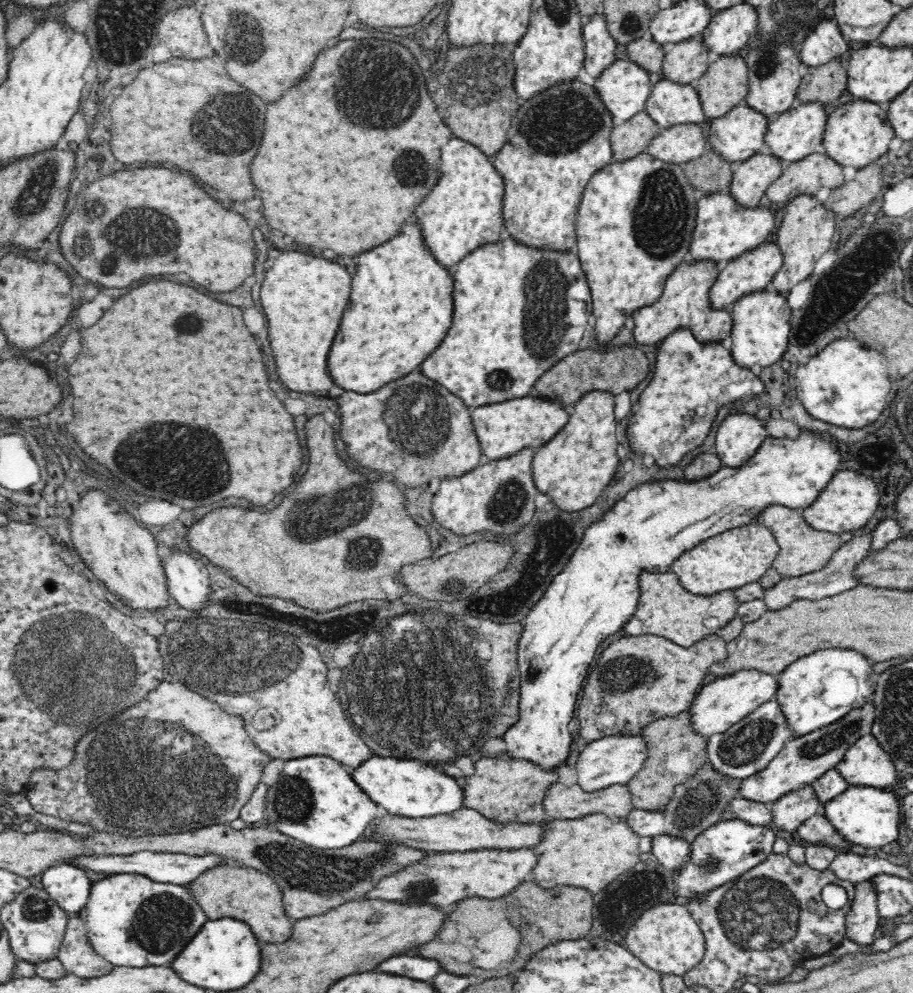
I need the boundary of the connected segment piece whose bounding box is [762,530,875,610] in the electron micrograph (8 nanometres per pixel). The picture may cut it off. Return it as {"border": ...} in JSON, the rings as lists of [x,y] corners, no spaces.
{"border":[[[870,530],[862,536],[854,536],[852,540],[844,542],[840,549],[838,549],[830,562],[817,572],[810,572],[809,574],[798,576],[798,577],[782,577],[780,581],[777,581],[774,586],[762,590],[764,596],[765,605],[770,610],[776,610],[778,608],[784,608],[788,606],[794,600],[800,598],[810,598],[810,600],[820,600],[824,596],[830,596],[830,594],[838,594],[838,592],[844,592],[850,588],[854,588],[857,585],[857,582],[853,580],[851,576],[851,571],[855,568],[856,564],[868,554],[872,549],[872,544],[875,543],[875,530]]]}

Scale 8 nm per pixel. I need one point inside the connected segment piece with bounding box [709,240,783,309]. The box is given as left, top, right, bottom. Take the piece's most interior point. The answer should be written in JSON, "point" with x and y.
{"point":[753,269]}

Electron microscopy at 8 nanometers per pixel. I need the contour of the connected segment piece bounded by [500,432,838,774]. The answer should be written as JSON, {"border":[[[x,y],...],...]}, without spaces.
{"border":[[[810,432],[799,436],[798,440],[768,437],[756,454],[740,466],[721,465],[716,472],[694,480],[676,480],[673,477],[646,482],[625,494],[598,522],[590,524],[564,571],[554,578],[544,598],[520,622],[523,631],[516,662],[519,720],[500,736],[504,740],[504,758],[525,760],[542,771],[552,771],[554,774],[557,774],[558,768],[568,764],[572,750],[570,744],[574,742],[568,724],[574,718],[574,712],[577,712],[578,692],[582,690],[588,666],[598,646],[607,636],[619,631],[632,614],[632,608],[636,608],[637,574],[641,568],[652,572],[669,572],[668,564],[672,564],[680,552],[692,549],[702,540],[726,529],[757,523],[758,513],[768,504],[783,504],[798,510],[807,508],[816,498],[816,492],[820,492],[820,488],[824,488],[828,482],[828,476],[838,469],[836,450],[832,450],[828,442],[822,442],[821,436],[816,437],[816,433],[813,438],[816,438],[814,442]]]}

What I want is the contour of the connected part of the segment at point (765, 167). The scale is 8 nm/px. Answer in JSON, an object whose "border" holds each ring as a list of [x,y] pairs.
{"border":[[[767,149],[754,152],[746,159],[733,165],[730,191],[740,204],[756,205],[772,181],[782,174],[786,164]]]}

